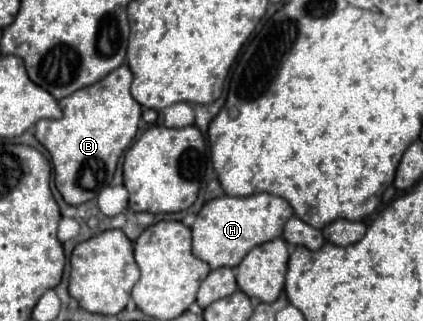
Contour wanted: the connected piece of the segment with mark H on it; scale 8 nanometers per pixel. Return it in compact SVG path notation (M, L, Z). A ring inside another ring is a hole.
M257 193L249 197L217 197L199 211L193 223L193 253L209 263L211 269L237 267L241 259L255 247L283 235L283 225L293 215L291 205L281 197L269 193Z

